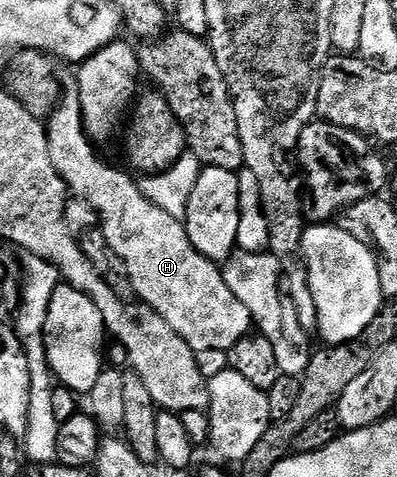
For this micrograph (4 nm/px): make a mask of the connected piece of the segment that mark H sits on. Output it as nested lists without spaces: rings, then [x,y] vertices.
[[[69,83],[64,86],[61,100],[57,102],[53,113],[47,118],[47,134],[51,163],[55,163],[68,192],[72,196],[74,193],[75,196],[82,197],[101,216],[99,228],[107,237],[112,250],[123,259],[136,296],[140,300],[145,300],[149,304],[148,308],[158,313],[167,323],[167,327],[175,331],[175,335],[179,335],[196,352],[216,349],[228,351],[243,338],[250,336],[254,328],[252,316],[248,313],[247,307],[235,297],[231,288],[227,287],[218,262],[207,259],[202,253],[195,251],[184,224],[162,207],[156,206],[151,199],[145,198],[140,184],[124,168],[116,169],[115,166],[108,165],[103,158],[97,157],[96,151],[93,150],[96,149],[94,142],[89,140],[89,134],[85,132],[76,84]]]

